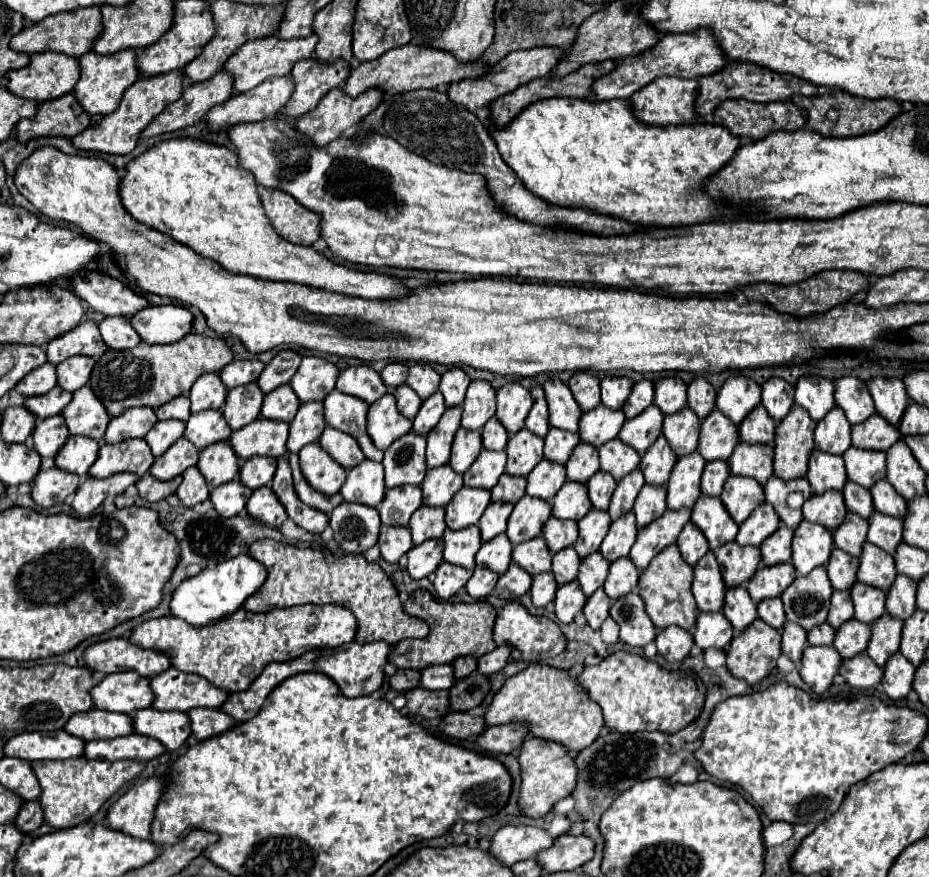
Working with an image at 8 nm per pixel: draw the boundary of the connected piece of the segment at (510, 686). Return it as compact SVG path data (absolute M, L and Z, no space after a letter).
M538 663L528 665L504 683L488 705L484 719L488 725L526 723L534 737L562 743L572 753L592 745L604 727L600 705L594 703L586 691L582 691L576 677L570 677L564 669Z

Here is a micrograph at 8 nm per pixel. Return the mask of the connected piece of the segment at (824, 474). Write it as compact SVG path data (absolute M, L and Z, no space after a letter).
M814 449L810 453L806 479L810 481L814 493L824 493L828 489L840 491L844 487L844 483L848 481L842 457Z

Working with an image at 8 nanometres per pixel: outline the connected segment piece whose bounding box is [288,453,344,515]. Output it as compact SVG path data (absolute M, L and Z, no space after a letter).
M288 453L288 461L290 461L290 467L292 467L292 475L294 475L294 489L296 489L298 497L300 497L306 505L310 505L310 507L314 507L314 509L318 509L318 511L322 511L322 513L326 513L326 515L330 515L330 513L344 501L340 493L336 493L336 495L324 495L324 493L312 489L312 487L306 483L302 471L300 471L298 455L296 455L296 453Z

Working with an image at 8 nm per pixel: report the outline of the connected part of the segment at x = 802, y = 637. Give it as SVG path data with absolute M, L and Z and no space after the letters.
M786 621L782 627L782 653L786 653L796 663L796 667L800 667L804 647L806 647L806 631L798 623Z

